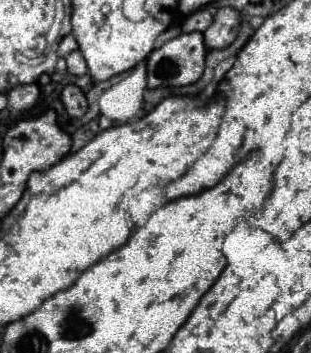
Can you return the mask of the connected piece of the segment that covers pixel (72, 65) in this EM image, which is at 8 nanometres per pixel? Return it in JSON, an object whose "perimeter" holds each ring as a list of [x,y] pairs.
{"perimeter":[[[73,51],[67,57],[67,71],[71,75],[85,75],[87,73],[87,65],[85,65],[85,59],[83,59],[81,51]]]}

